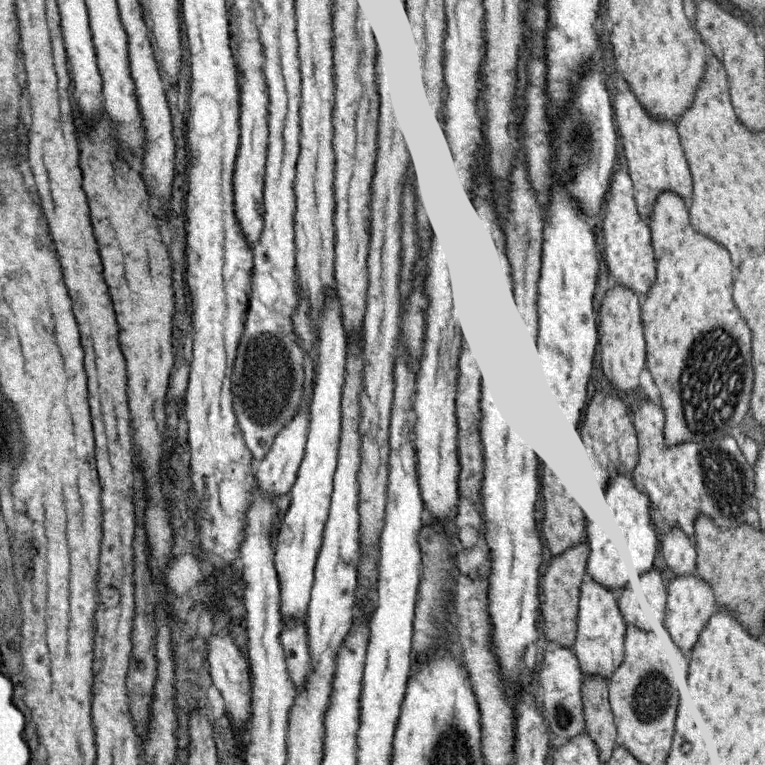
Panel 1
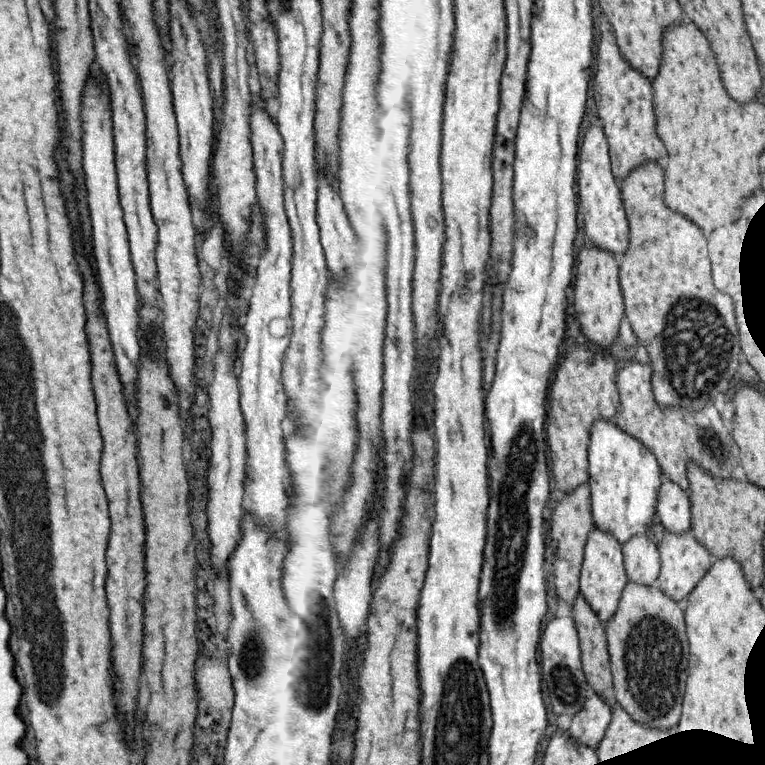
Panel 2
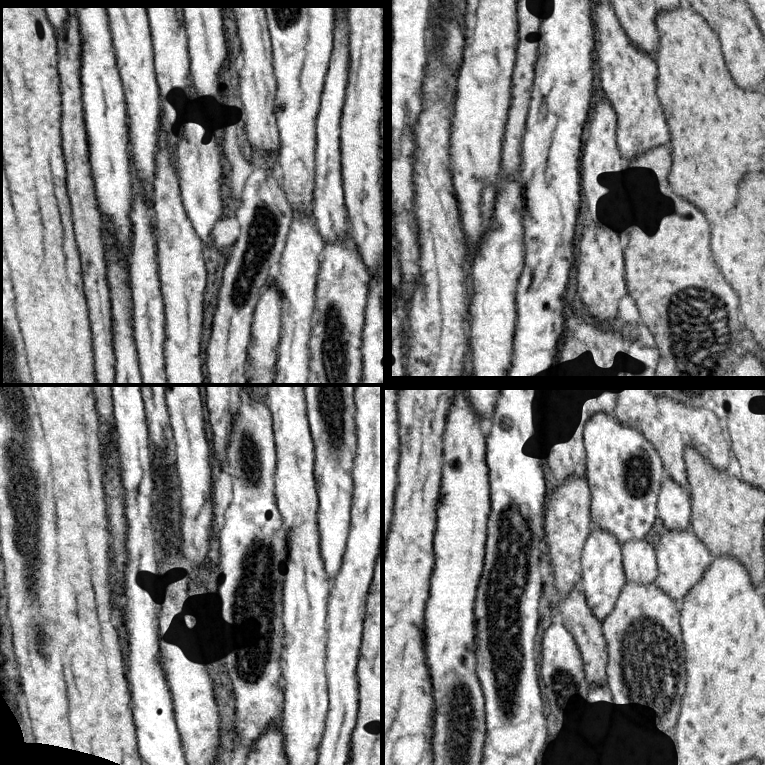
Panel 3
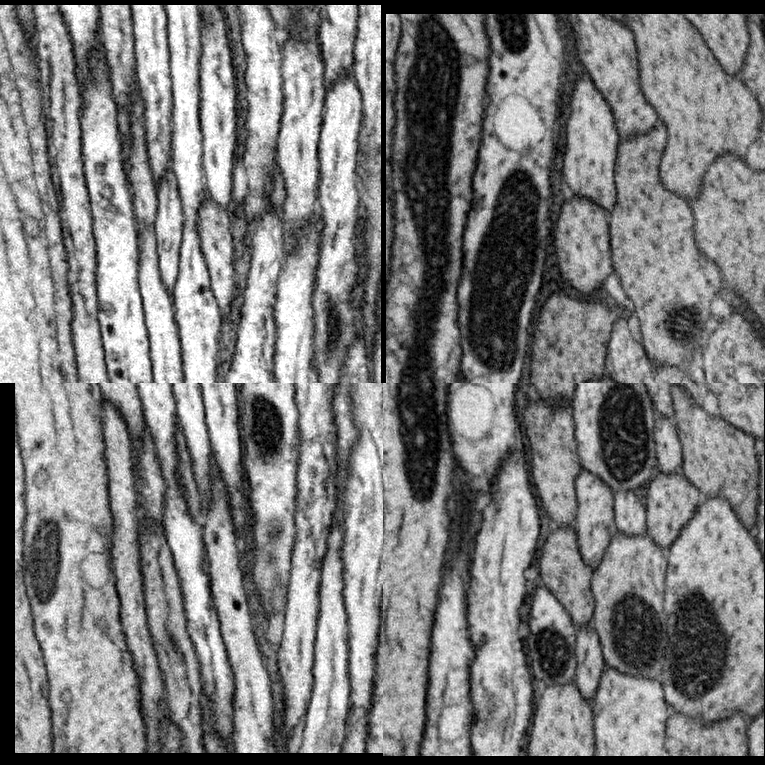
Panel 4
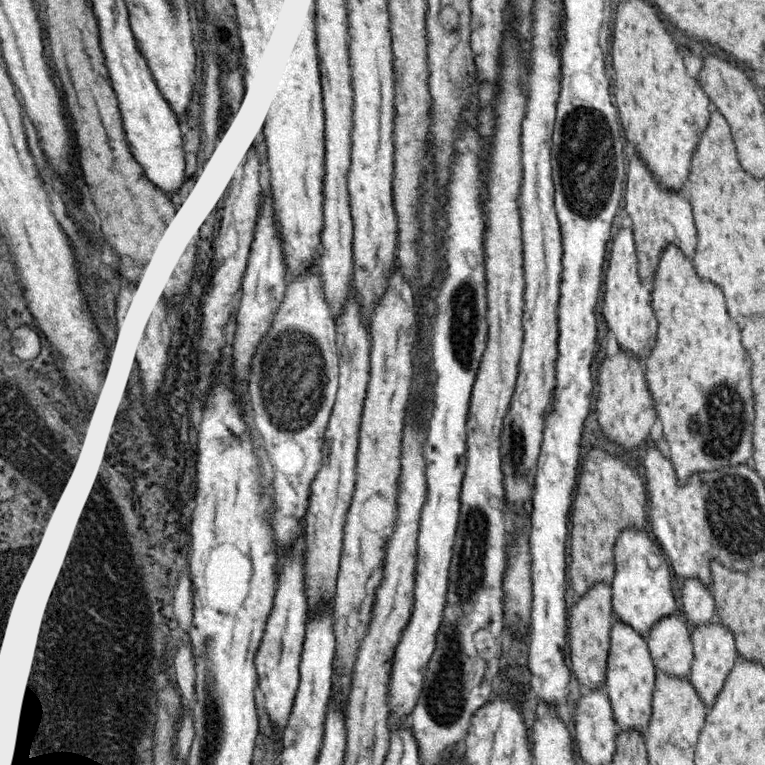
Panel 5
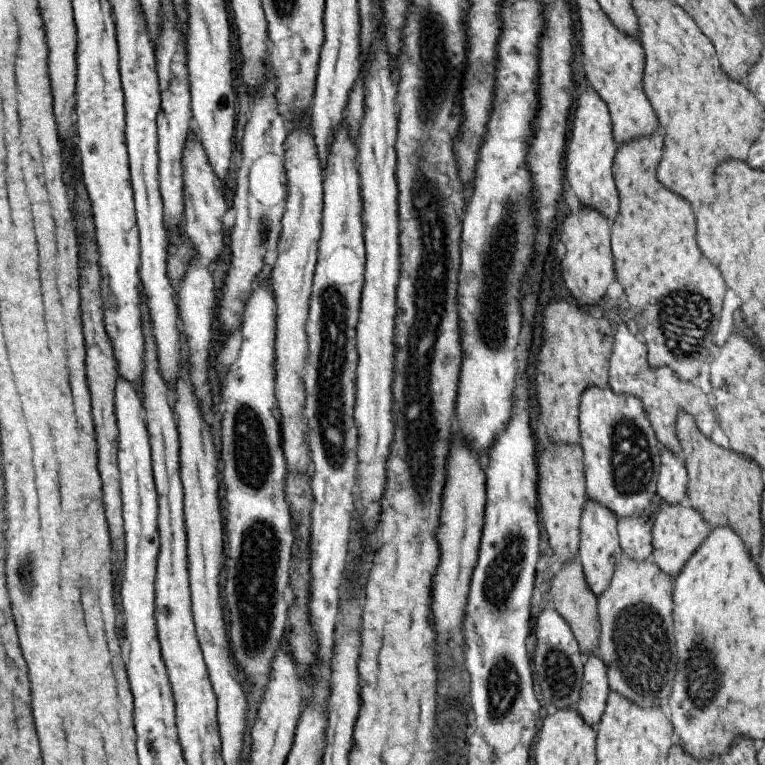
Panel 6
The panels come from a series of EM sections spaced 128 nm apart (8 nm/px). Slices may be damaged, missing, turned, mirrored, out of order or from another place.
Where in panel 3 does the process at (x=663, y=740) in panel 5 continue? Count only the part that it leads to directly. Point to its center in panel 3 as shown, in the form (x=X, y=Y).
(x=645, y=664)

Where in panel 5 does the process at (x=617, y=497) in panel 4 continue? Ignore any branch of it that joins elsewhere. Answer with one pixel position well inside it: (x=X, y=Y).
(x=669, y=647)

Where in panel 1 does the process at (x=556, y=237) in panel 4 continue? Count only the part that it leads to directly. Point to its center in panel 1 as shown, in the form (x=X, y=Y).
(x=624, y=357)

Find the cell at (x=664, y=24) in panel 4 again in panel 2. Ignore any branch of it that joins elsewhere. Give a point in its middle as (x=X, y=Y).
(x=712, y=146)

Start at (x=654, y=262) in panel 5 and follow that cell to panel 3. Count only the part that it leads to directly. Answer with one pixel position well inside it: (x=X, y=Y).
(x=627, y=76)

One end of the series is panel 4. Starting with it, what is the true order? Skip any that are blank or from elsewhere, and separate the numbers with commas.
4, 6, 3, 2, 1, 5

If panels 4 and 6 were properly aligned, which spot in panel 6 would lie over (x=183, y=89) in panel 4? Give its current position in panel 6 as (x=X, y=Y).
(x=185, y=85)

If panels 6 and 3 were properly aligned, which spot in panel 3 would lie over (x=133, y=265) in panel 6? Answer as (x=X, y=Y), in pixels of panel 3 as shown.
(x=135, y=273)

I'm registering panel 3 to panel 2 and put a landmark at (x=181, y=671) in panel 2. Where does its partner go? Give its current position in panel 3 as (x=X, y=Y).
(x=179, y=667)

